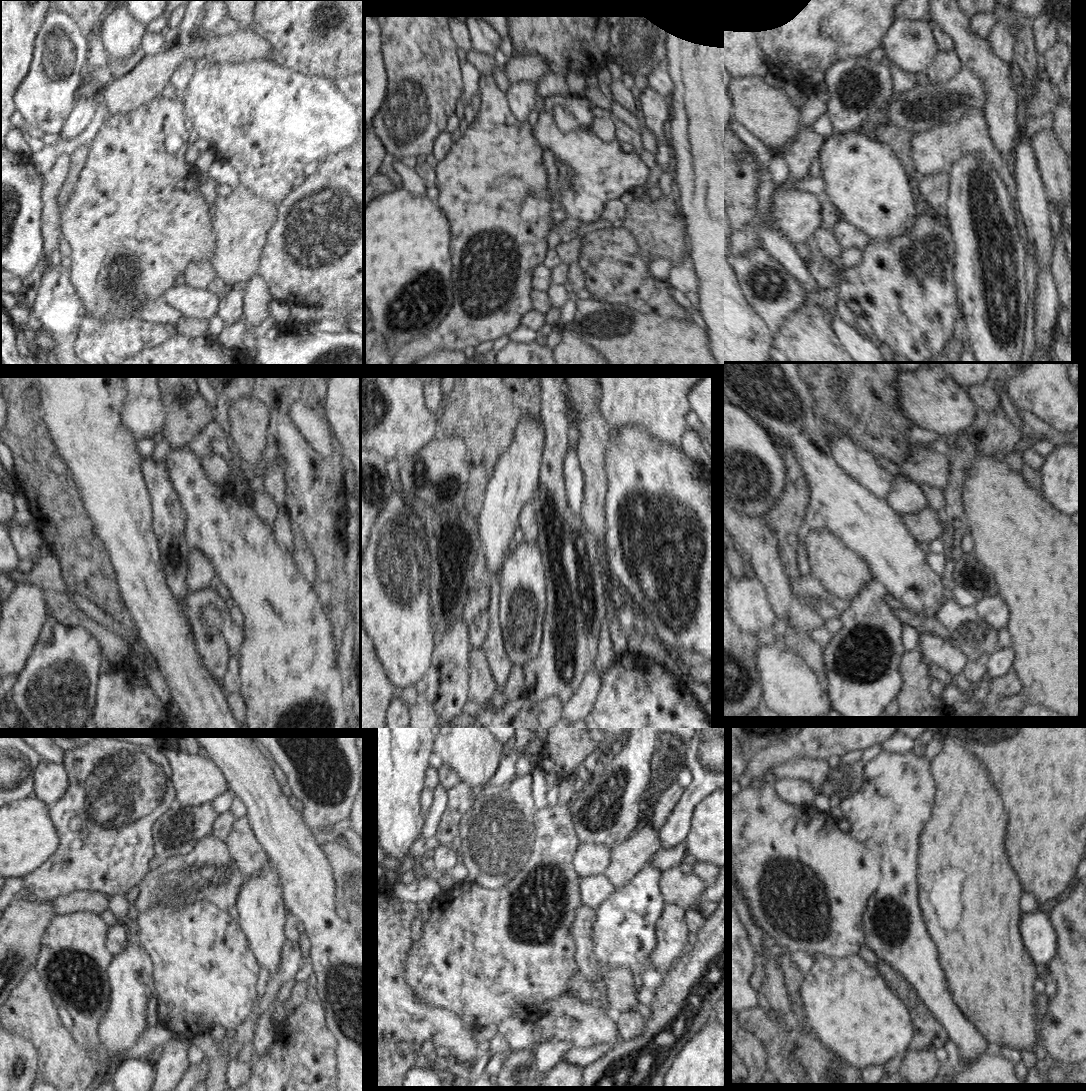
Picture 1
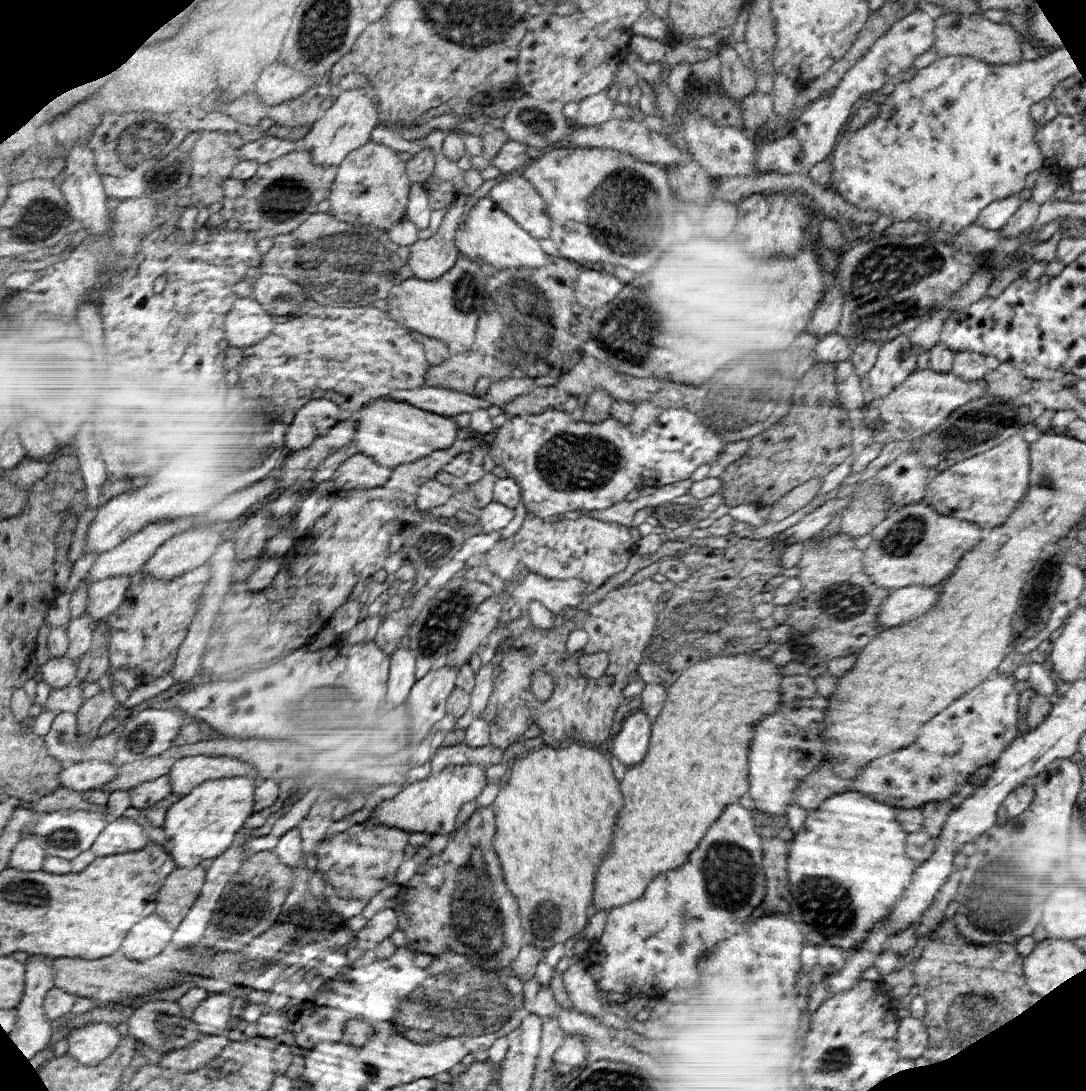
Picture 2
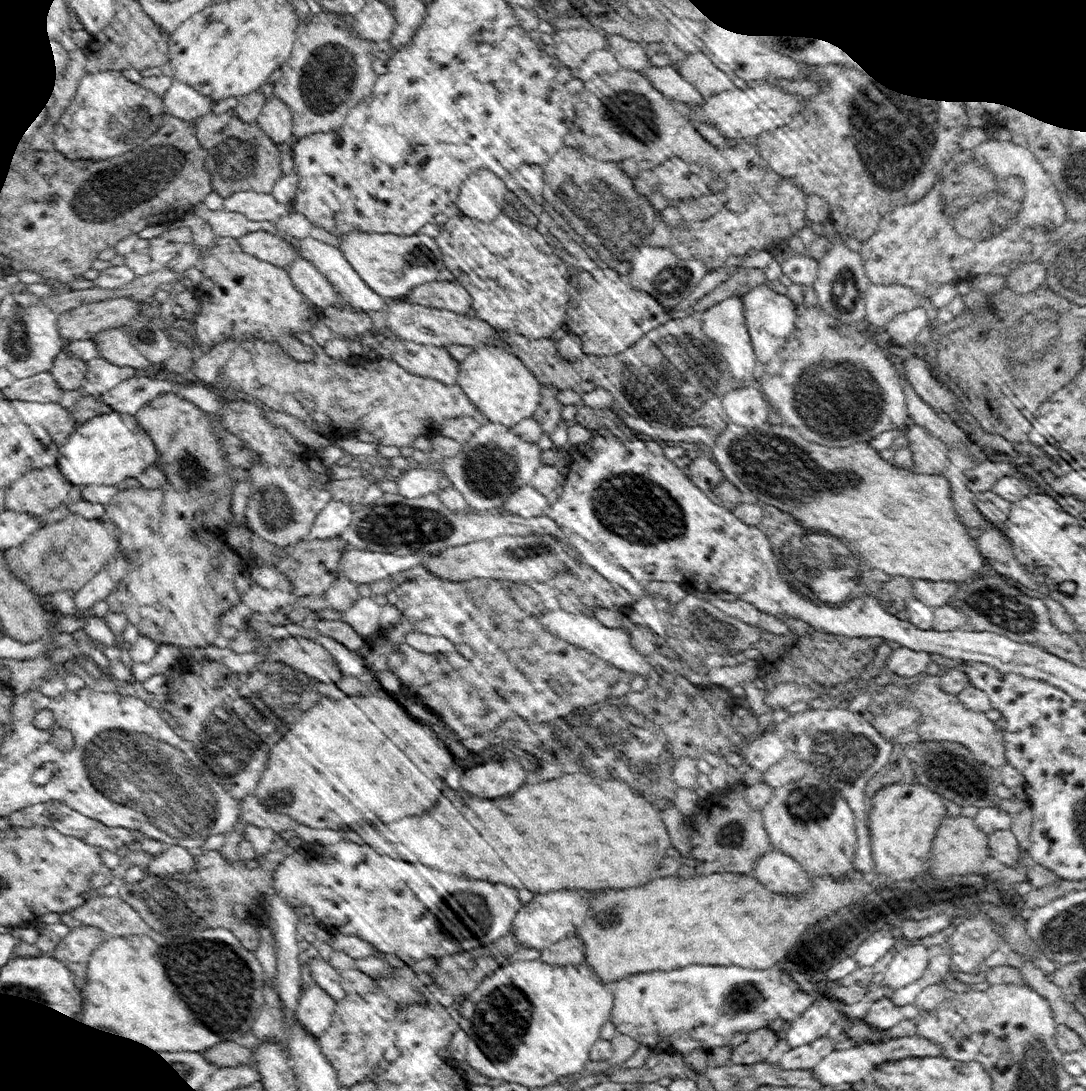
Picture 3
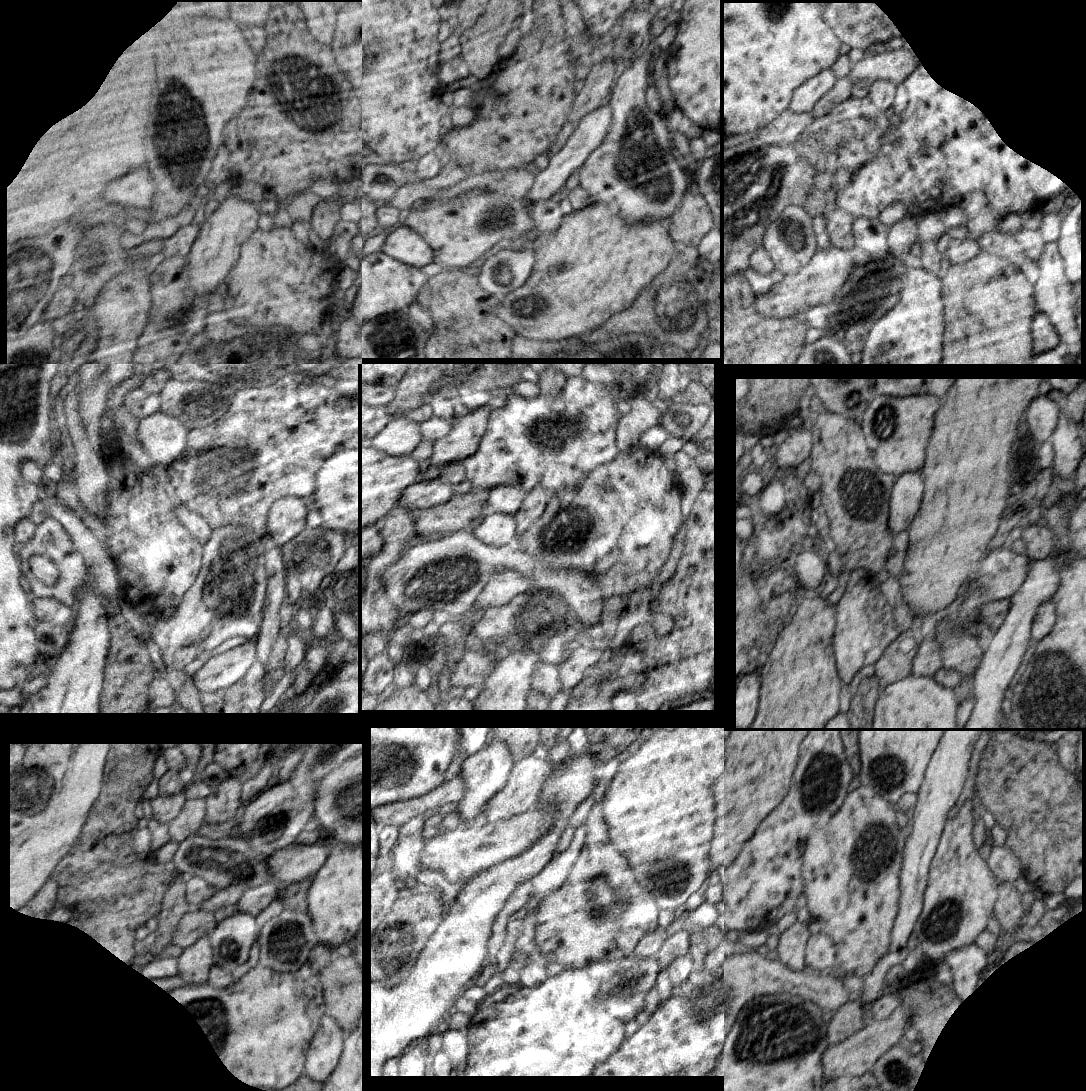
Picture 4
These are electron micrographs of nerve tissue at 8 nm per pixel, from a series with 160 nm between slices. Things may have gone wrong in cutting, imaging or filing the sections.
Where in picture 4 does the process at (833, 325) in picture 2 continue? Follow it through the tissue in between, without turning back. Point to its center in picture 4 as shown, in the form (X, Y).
(690, 221)

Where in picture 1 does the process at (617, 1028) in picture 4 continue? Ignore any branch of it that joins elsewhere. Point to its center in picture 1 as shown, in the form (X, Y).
(603, 169)

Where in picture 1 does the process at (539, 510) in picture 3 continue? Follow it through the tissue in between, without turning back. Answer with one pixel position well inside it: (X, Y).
(591, 858)

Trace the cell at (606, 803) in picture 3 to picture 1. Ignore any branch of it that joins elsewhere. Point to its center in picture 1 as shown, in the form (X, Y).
(973, 904)

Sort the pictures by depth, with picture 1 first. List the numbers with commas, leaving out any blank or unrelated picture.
1, 4, 2, 3

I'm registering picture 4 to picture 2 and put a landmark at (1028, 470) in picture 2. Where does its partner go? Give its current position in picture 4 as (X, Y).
(950, 310)

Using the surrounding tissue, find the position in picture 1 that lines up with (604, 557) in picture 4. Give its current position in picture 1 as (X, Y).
(489, 917)

